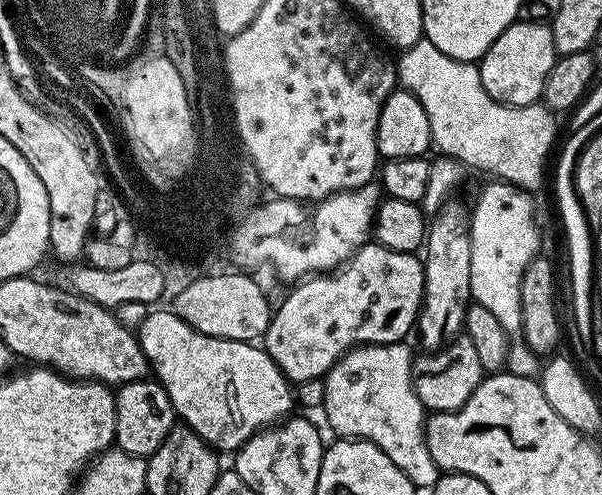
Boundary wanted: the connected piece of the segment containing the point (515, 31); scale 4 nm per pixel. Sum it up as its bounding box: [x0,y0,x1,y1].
[477,20,559,106]

